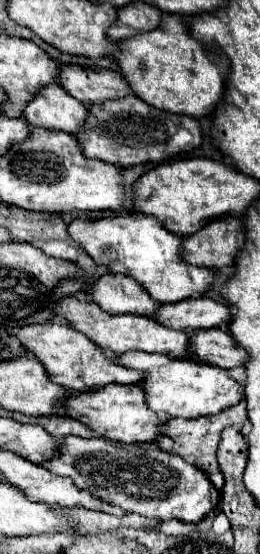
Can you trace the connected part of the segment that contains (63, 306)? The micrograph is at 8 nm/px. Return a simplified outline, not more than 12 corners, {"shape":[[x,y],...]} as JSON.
{"shape":[[68,296],[54,314],[102,350],[188,358],[188,334]]}

